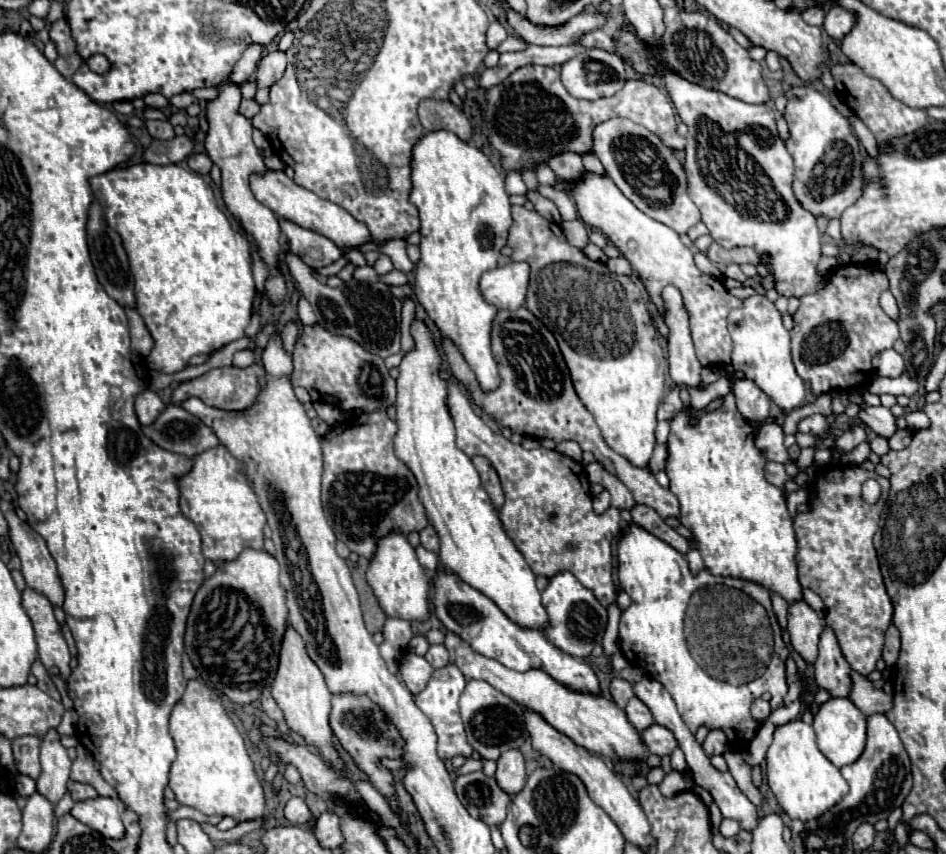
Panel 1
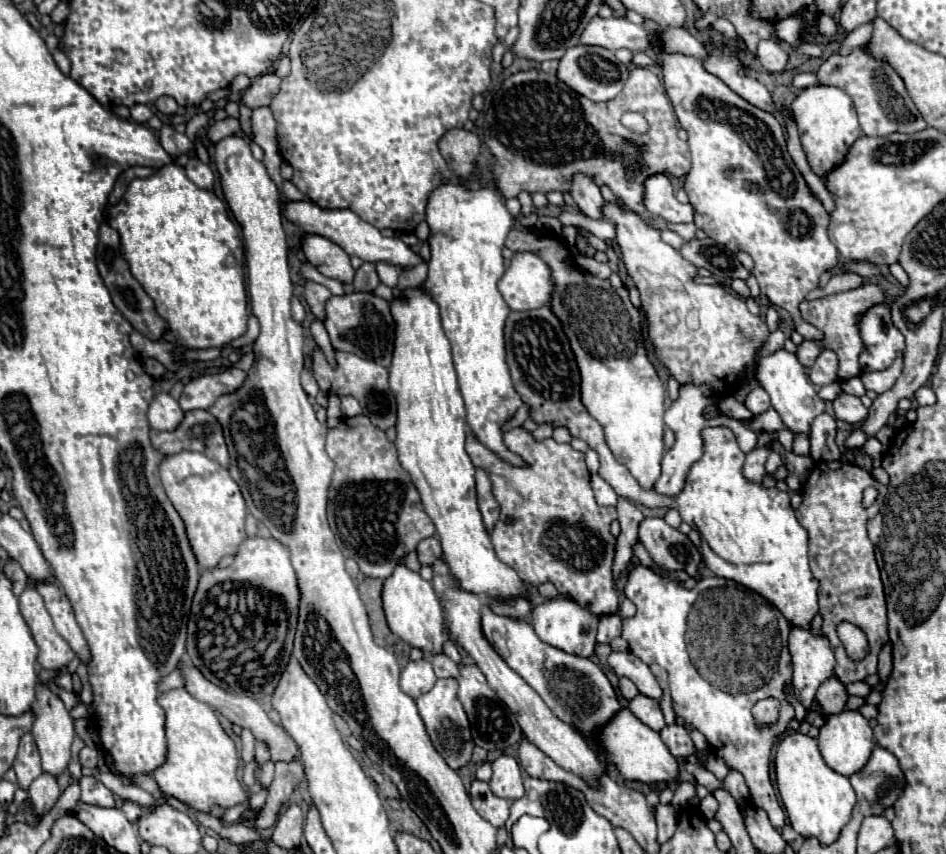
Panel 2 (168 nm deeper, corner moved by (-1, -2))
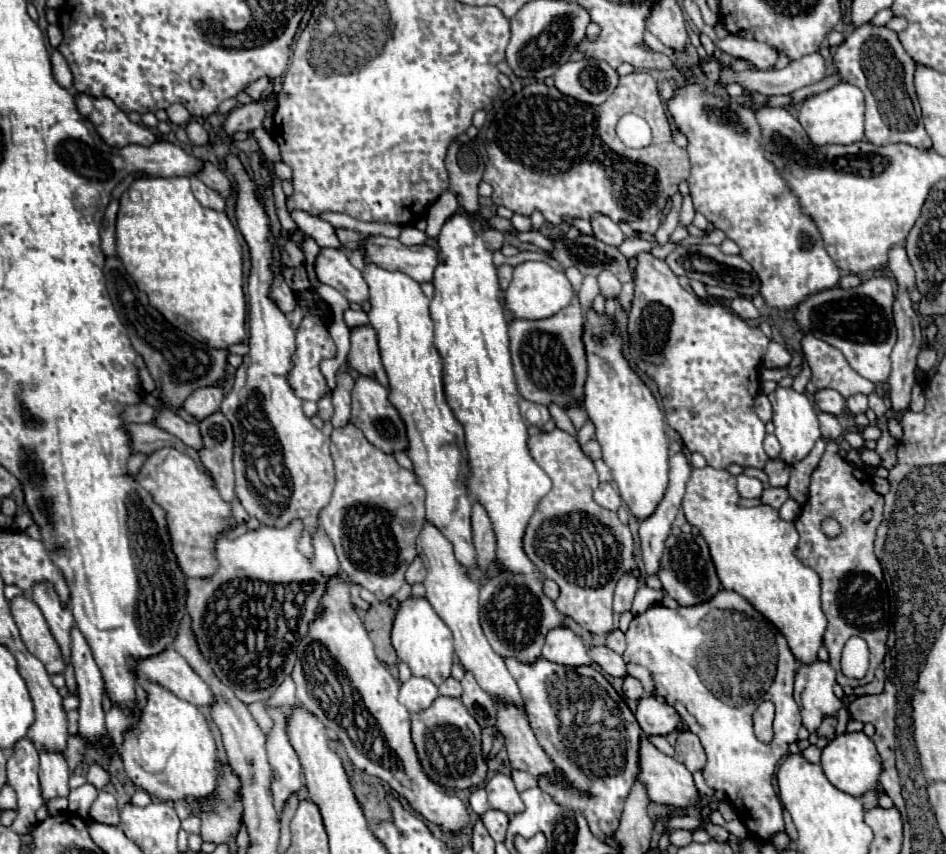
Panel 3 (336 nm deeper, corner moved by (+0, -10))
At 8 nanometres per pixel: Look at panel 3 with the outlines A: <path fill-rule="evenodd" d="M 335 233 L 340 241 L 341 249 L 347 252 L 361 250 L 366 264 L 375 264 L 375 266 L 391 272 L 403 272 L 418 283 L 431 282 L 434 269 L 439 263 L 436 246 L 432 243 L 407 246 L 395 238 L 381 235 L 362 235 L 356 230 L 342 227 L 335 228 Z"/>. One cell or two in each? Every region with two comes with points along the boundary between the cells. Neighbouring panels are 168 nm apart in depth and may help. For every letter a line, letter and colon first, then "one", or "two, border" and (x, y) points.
A: one

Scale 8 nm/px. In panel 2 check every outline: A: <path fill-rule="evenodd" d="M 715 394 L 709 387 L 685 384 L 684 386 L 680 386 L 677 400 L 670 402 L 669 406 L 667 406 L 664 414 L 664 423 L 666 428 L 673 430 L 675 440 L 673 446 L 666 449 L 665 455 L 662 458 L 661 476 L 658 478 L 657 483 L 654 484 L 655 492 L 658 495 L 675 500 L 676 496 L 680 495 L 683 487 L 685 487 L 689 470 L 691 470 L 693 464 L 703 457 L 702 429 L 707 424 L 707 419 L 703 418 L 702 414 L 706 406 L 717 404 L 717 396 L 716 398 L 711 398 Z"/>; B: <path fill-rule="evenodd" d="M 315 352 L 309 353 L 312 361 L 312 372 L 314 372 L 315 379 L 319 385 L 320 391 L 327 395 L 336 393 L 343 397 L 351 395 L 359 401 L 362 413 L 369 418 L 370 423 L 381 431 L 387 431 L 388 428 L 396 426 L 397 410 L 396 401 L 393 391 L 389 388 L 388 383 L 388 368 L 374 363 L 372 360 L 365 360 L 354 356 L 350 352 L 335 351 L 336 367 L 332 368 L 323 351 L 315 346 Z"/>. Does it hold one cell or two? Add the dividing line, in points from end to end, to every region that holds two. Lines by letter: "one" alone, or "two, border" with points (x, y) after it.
A: one
B: one

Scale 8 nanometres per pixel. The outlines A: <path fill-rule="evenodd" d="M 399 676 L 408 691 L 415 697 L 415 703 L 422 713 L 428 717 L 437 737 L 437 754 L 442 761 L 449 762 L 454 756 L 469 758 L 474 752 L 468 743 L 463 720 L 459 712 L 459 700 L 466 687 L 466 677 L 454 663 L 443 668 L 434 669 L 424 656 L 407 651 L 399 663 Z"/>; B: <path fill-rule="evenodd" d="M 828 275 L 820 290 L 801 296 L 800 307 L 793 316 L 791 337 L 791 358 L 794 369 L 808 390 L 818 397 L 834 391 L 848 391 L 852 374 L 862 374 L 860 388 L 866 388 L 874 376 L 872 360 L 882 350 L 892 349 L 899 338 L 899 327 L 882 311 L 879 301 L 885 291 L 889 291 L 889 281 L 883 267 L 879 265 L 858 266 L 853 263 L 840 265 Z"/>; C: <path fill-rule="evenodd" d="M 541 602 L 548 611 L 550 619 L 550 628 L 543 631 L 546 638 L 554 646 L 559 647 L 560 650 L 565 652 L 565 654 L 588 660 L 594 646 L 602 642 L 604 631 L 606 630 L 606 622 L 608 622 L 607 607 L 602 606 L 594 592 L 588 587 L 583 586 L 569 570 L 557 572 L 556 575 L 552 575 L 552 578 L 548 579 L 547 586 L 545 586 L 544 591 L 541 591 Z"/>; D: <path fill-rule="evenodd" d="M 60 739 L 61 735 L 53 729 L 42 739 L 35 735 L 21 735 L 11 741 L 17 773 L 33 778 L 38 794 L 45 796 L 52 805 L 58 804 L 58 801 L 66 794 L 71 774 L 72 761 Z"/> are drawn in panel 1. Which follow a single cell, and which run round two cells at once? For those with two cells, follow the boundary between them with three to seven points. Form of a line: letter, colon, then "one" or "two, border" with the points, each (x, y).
A: two, border (435, 669), (423, 688), (414, 696)
B: one
C: one
D: two, border (41, 739), (38, 750), (40, 772), (35, 781)

